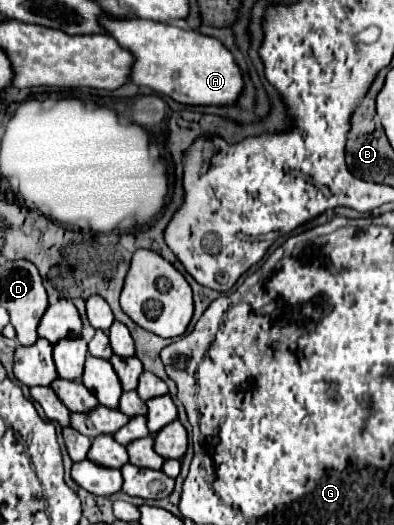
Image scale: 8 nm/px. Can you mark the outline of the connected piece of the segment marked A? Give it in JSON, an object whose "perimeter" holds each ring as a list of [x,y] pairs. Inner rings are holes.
{"perimeter":[[[105,18],[103,26],[123,48],[135,54],[137,62],[133,66],[131,82],[137,86],[149,86],[185,106],[233,106],[243,94],[245,80],[241,68],[217,38],[141,18]]]}

